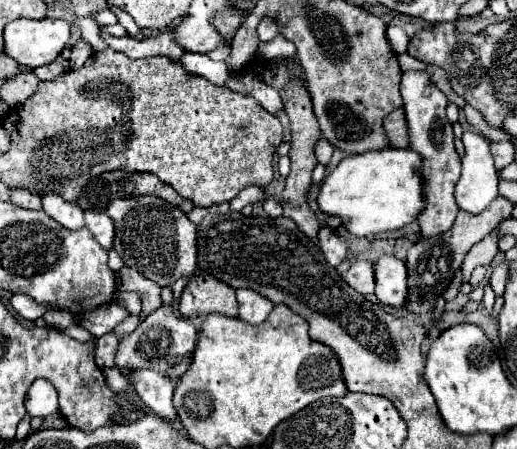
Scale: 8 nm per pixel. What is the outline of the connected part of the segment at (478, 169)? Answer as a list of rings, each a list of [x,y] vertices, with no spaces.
[[[463,133],[463,171],[455,187],[459,209],[481,213],[497,197],[497,169],[489,150],[490,140],[479,133]]]

